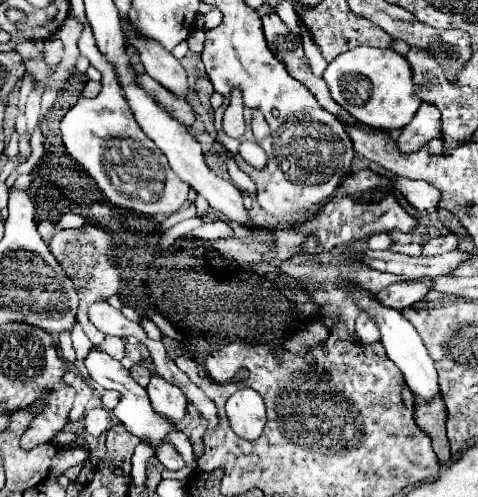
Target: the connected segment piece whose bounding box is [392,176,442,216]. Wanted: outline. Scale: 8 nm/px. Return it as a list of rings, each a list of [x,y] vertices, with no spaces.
[[[392,176],[394,186],[400,194],[404,194],[404,198],[408,200],[410,206],[416,208],[416,212],[420,216],[430,216],[432,212],[436,212],[442,200],[442,192],[432,186],[426,180],[410,180],[404,176]]]

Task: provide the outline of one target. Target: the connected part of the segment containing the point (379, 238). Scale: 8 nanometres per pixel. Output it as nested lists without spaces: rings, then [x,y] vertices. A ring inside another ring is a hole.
[[[380,233],[373,235],[367,241],[367,247],[370,250],[386,250],[393,244],[393,242],[394,241],[389,234]]]

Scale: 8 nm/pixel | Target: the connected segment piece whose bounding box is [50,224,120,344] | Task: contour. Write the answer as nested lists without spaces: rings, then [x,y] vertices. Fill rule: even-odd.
[[[84,226],[78,230],[60,230],[54,234],[50,240],[50,250],[58,258],[58,262],[64,266],[66,274],[76,282],[78,288],[78,298],[80,298],[80,308],[78,308],[78,322],[82,330],[88,334],[88,338],[94,344],[100,344],[104,340],[104,334],[98,332],[98,328],[88,320],[88,306],[98,300],[106,300],[112,294],[118,294],[120,288],[120,272],[118,268],[112,266],[110,256],[112,256],[112,234],[98,228],[98,226]]]

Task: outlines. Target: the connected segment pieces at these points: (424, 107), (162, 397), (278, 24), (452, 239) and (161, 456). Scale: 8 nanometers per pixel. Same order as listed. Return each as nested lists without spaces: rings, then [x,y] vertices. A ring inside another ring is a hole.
[[[422,102],[412,122],[402,130],[398,146],[402,152],[416,152],[434,138],[440,138],[440,110]]]
[[[124,357],[121,360],[121,364],[128,370],[135,365],[150,368],[152,378],[150,378],[150,384],[146,386],[146,390],[148,390],[148,398],[150,398],[152,410],[154,410],[156,414],[164,416],[166,420],[170,420],[172,424],[180,424],[180,422],[184,420],[184,416],[186,416],[186,404],[188,404],[184,392],[182,392],[178,386],[174,386],[174,384],[166,382],[164,378],[156,376],[156,374],[154,374],[154,364],[152,364],[152,360],[136,363]]]
[[[276,12],[264,14],[262,16],[262,26],[264,26],[264,34],[266,34],[266,42],[268,42],[270,50],[276,54],[276,58],[280,58],[286,64],[290,76],[300,80],[318,98],[318,104],[324,110],[332,112],[338,118],[348,118],[348,122],[356,122],[350,114],[344,114],[340,110],[340,106],[336,106],[324,78],[312,74],[312,70],[310,70],[310,66],[308,66],[308,62],[304,58],[300,38],[294,36],[288,30],[288,26],[280,20],[280,16]]]
[[[456,234],[438,236],[438,238],[432,238],[430,242],[424,244],[422,256],[438,256],[438,254],[444,254],[444,252],[452,252],[456,248],[458,248],[458,236]]]
[[[166,442],[160,446],[160,450],[156,450],[156,456],[158,456],[158,460],[168,470],[180,470],[180,468],[184,468],[184,460],[178,456],[178,452],[174,450],[174,446],[170,446]]]

